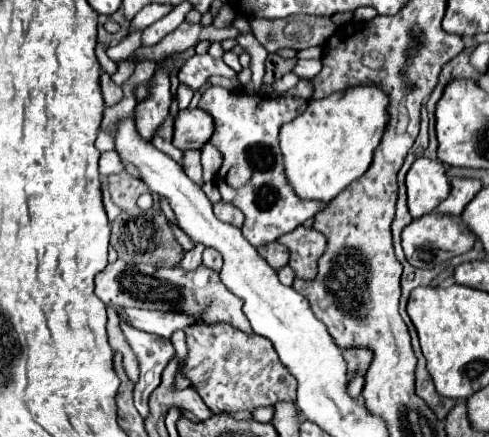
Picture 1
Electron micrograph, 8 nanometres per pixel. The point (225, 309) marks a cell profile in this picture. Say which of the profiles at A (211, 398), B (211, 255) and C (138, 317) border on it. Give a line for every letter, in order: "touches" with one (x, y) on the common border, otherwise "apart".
A: touches (227, 324)
B: touches (210, 268)
C: touches (158, 310)

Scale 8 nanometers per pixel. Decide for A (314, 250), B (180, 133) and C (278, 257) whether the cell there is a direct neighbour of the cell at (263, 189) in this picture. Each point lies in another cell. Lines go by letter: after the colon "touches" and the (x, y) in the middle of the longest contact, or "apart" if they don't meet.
A: touches (289, 231)
B: touches (213, 120)
C: touches (267, 243)

